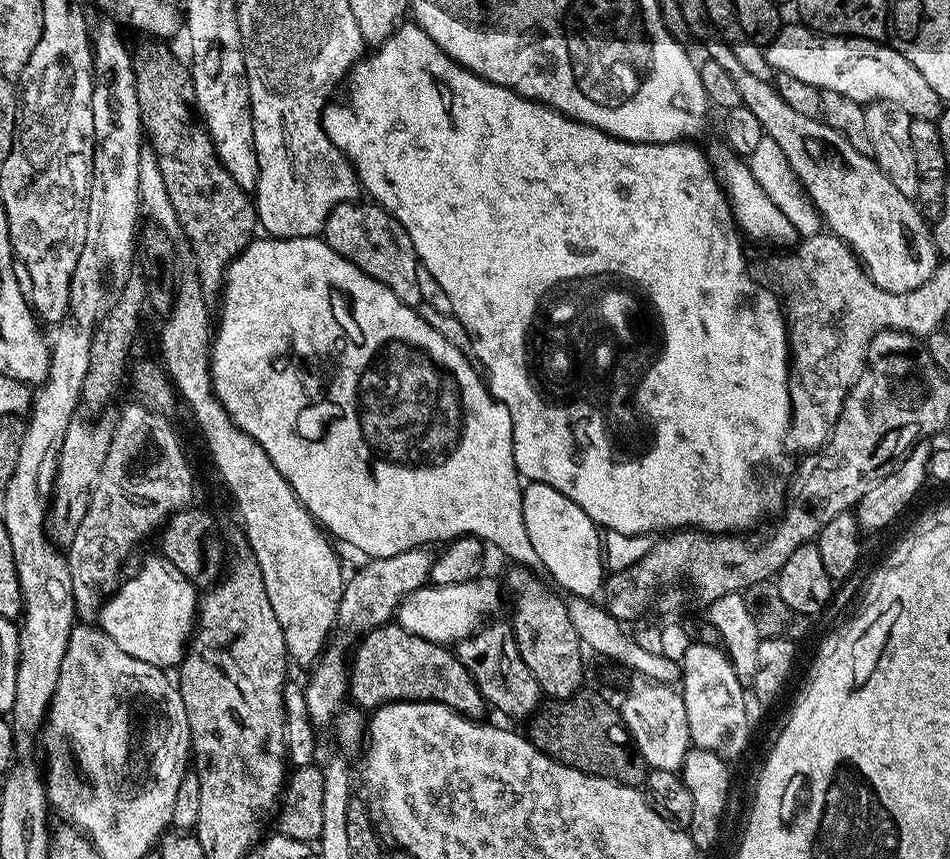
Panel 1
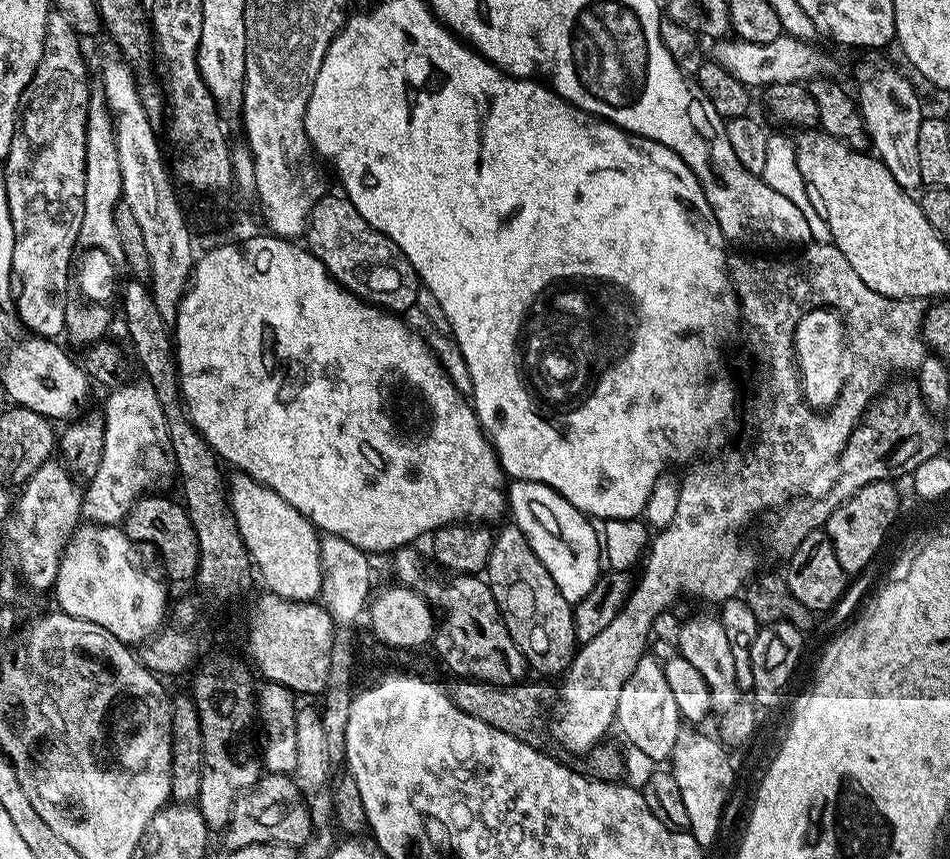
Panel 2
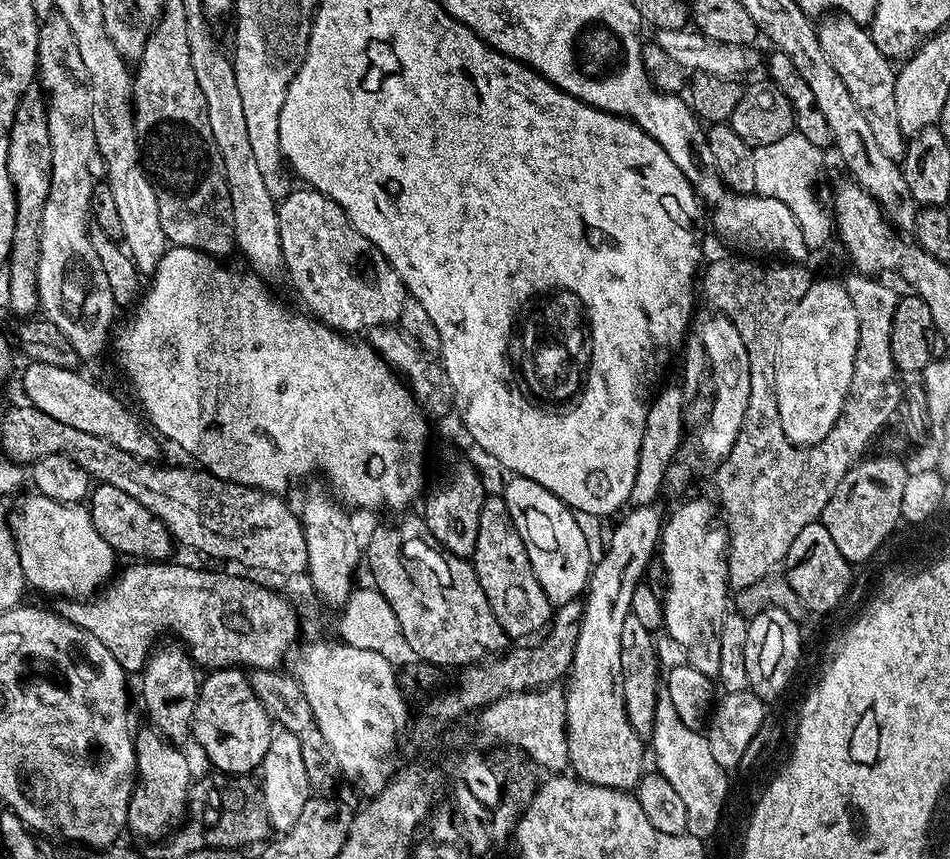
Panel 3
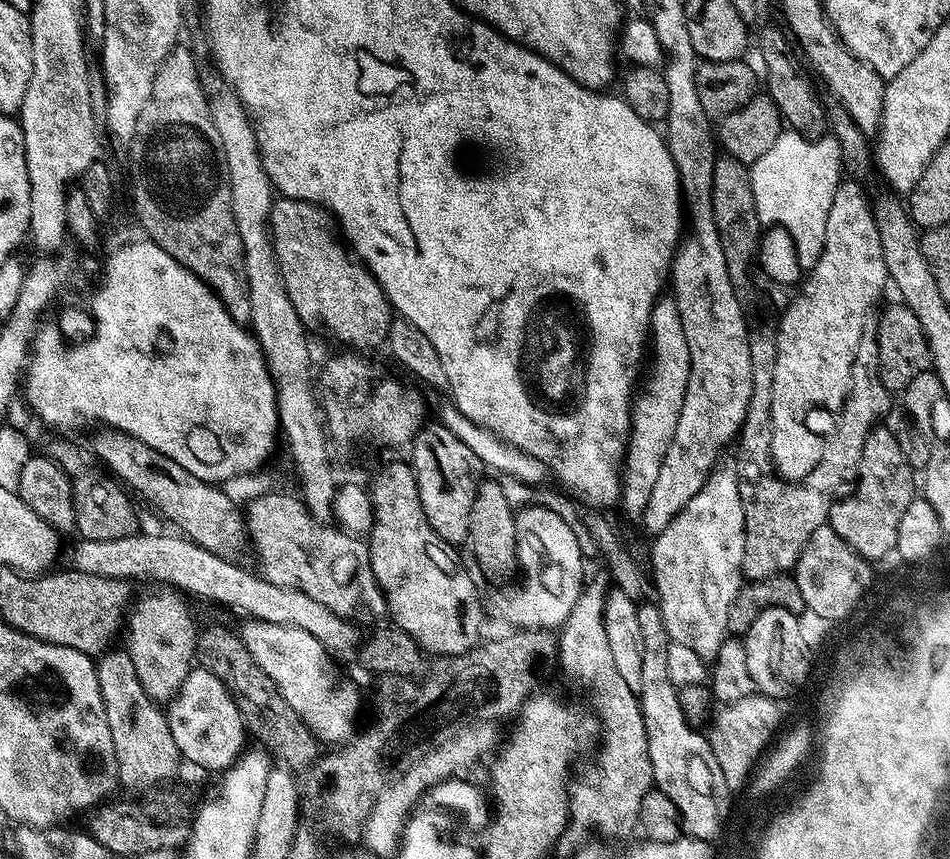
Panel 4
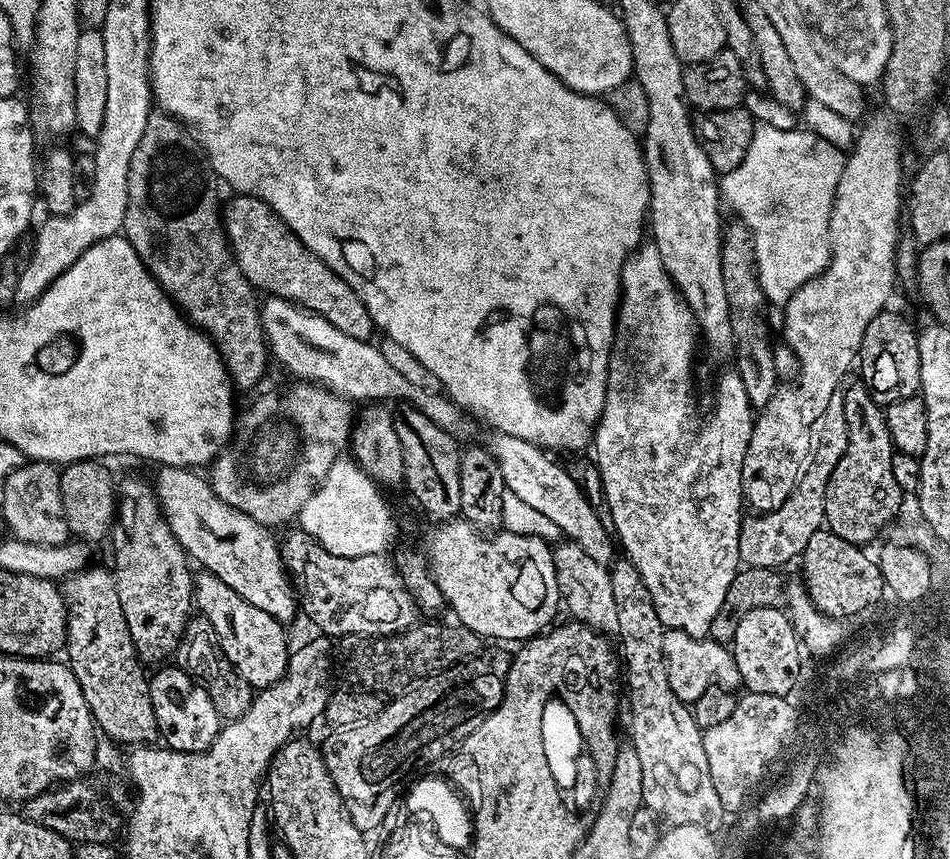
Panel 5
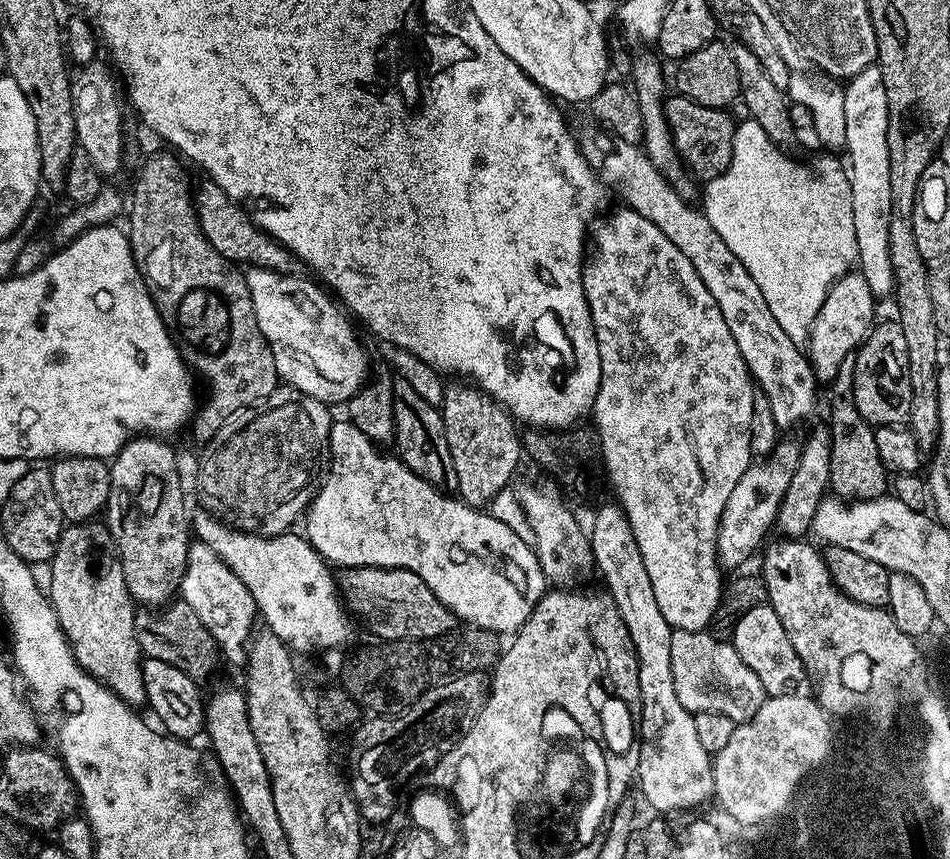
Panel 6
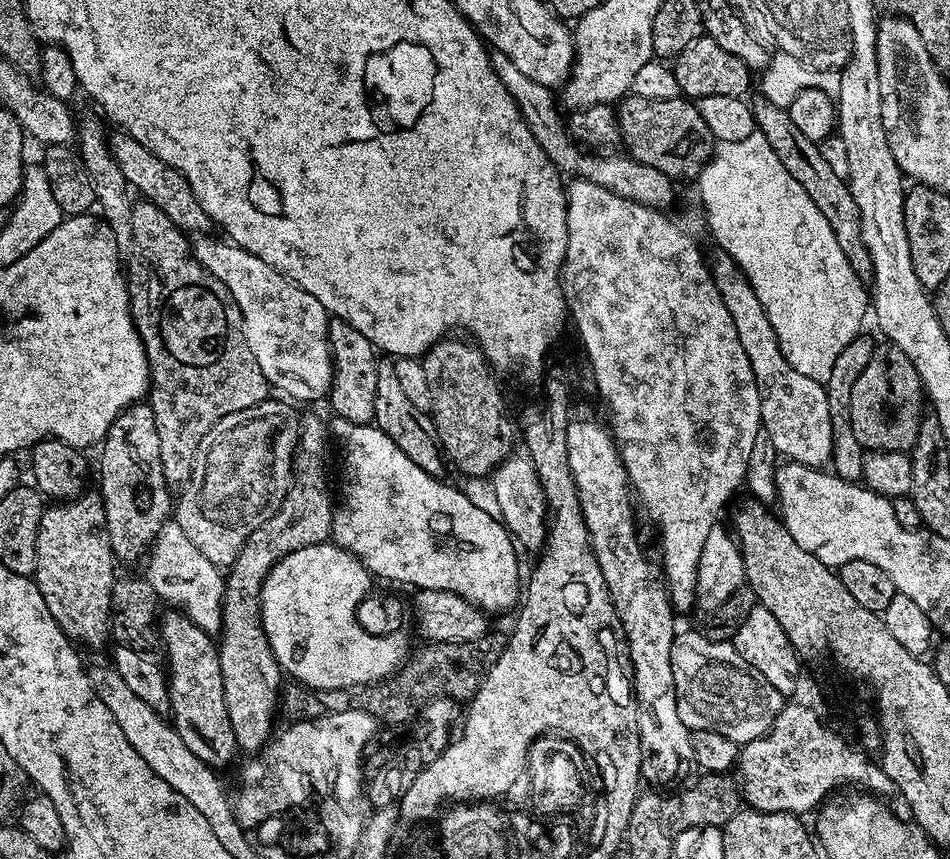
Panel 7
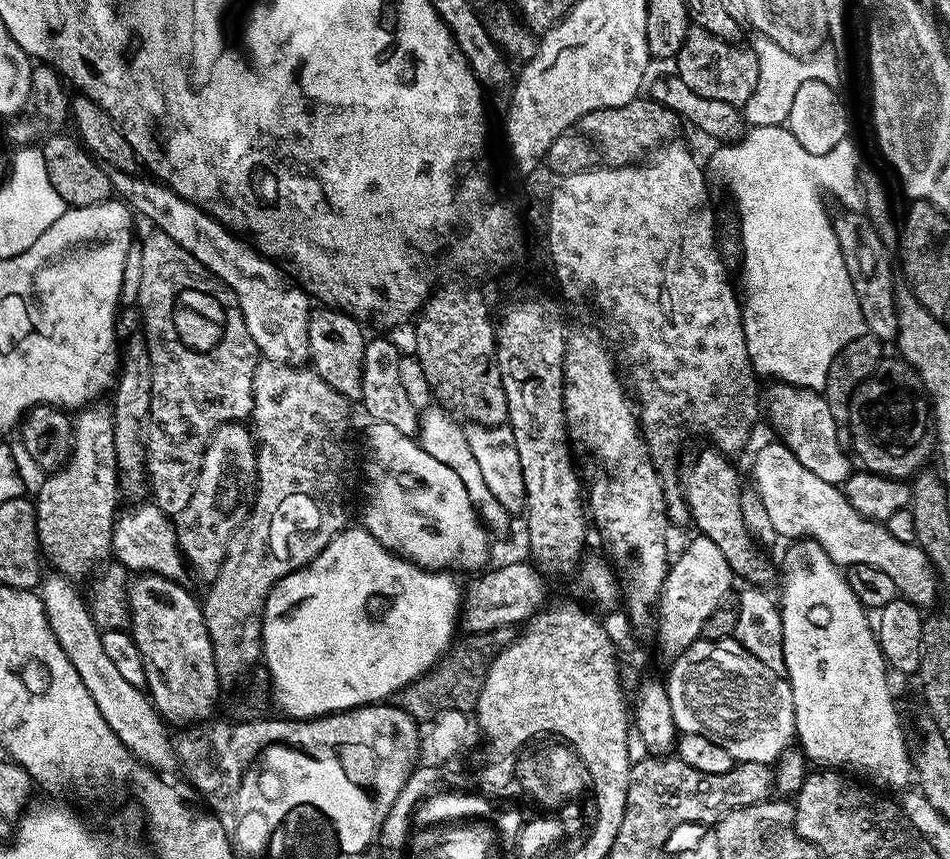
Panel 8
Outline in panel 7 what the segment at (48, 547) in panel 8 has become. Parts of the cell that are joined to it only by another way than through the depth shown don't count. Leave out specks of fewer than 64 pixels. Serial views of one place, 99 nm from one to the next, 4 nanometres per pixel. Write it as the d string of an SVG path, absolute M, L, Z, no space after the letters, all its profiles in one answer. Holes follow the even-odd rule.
M85 490L74 500L56 502L45 507L36 539L36 549L38 566L34 579L42 598L46 598L46 606L54 622L58 622L58 626L68 635L69 640L73 642L81 640L92 648L102 647L112 632L112 588L118 579L117 573L115 574L118 561L110 546L104 499L99 491Z

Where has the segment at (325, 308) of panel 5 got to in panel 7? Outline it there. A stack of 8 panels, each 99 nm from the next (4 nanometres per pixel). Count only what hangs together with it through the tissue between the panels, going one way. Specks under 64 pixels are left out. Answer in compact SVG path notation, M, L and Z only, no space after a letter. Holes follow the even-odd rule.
M116 130L110 136L113 158L117 160L126 182L132 185L141 197L149 203L159 206L166 213L177 228L188 234L207 233L210 228L210 217L207 209L200 203L192 184L178 169L167 164L158 154L154 154L142 142L129 136L123 130Z

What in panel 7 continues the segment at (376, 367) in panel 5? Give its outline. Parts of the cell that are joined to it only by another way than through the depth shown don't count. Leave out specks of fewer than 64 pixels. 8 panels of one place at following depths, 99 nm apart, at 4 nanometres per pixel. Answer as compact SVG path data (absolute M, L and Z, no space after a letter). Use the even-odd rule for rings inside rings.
M209 233L191 239L192 255L230 290L243 314L244 337L272 385L293 401L314 402L331 393L334 357L329 346L330 313L314 294L294 283L264 259Z

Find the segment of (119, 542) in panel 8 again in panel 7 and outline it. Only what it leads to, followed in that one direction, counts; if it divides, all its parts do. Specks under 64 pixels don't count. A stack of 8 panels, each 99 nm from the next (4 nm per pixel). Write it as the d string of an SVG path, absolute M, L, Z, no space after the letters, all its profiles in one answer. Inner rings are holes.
M175 522L164 525L164 529L156 536L146 557L146 579L150 586L154 586L156 595L161 601L170 603L179 611L190 617L200 629L209 634L221 631L224 623L224 582L225 573L217 568L198 546L190 540L182 530L182 526Z

